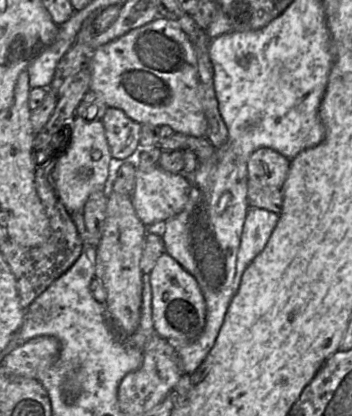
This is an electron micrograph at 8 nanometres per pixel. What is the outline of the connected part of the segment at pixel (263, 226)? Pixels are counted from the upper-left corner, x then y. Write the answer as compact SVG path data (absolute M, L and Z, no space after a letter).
M261 208L248 209L237 253L236 272L232 284L233 294L240 287L245 269L265 248L278 220L279 215L275 212Z

